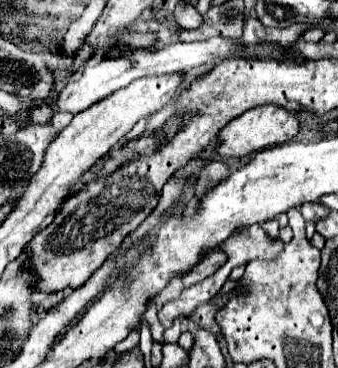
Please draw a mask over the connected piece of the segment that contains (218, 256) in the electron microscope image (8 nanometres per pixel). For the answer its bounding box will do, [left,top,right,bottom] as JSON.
[183,250,227,288]

